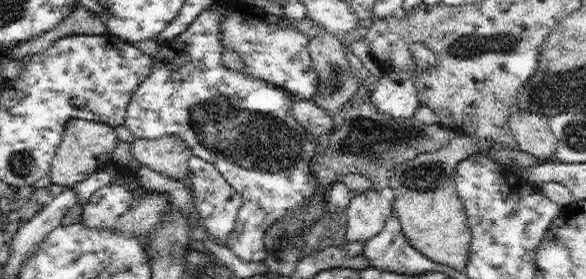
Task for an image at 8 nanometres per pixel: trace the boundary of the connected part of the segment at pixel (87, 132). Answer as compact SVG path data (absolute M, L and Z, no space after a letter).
M71 119L63 131L63 138L52 160L50 174L52 184L68 187L87 179L88 174L92 174L98 167L112 160L118 141L118 136L111 125L94 120Z

